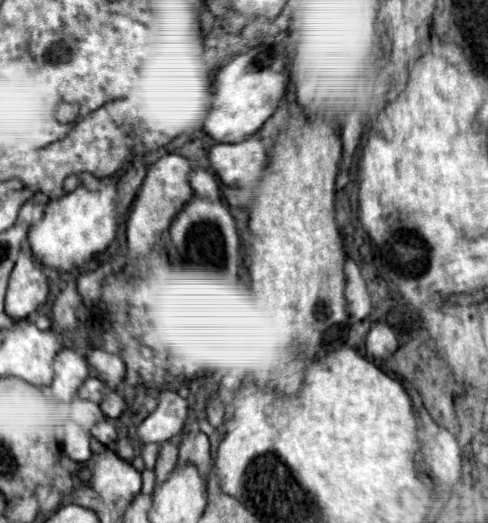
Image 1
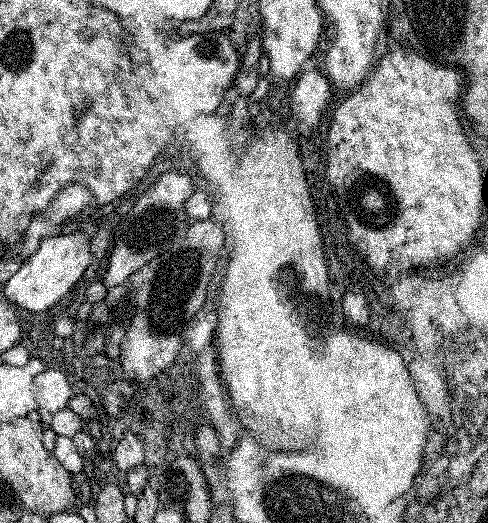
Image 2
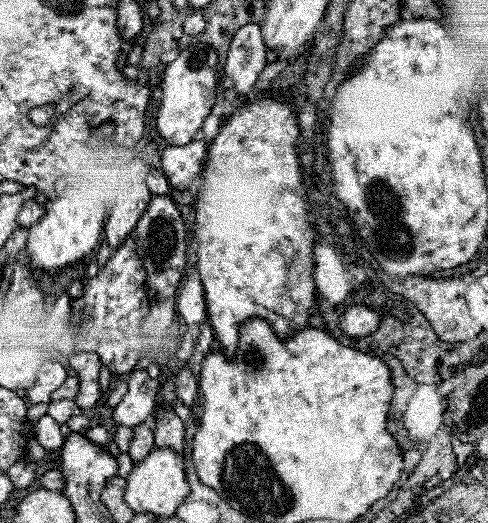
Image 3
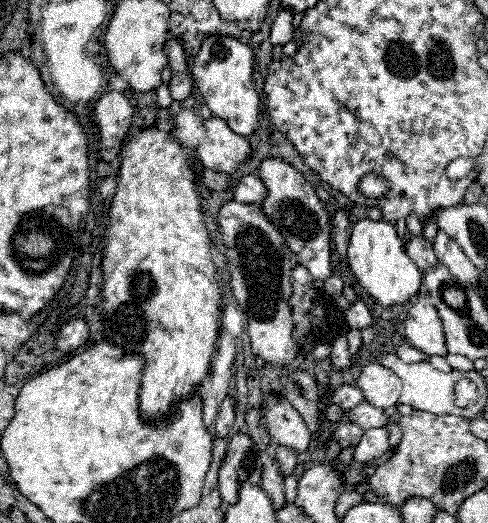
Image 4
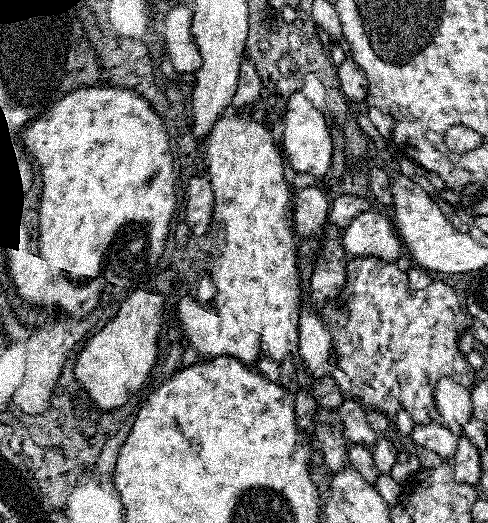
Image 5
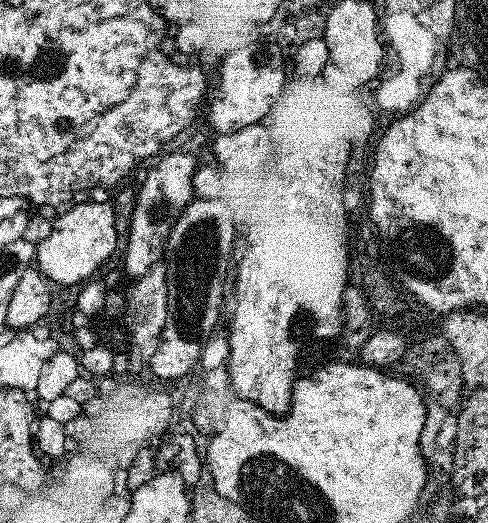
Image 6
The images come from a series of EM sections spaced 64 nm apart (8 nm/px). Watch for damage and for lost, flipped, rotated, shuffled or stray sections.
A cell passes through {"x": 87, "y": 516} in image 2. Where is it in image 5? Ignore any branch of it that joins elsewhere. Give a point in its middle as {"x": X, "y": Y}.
{"x": 482, "y": 511}

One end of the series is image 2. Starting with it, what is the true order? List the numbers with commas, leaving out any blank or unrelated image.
2, 4, 6, 1, 3, 5

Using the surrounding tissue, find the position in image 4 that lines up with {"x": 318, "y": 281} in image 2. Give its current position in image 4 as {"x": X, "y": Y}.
{"x": 112, "y": 299}

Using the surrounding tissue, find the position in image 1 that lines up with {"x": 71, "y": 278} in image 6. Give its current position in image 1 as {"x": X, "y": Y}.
{"x": 67, "y": 267}

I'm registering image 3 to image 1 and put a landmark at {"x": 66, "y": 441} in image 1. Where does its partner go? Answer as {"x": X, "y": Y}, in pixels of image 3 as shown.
{"x": 40, "y": 432}

